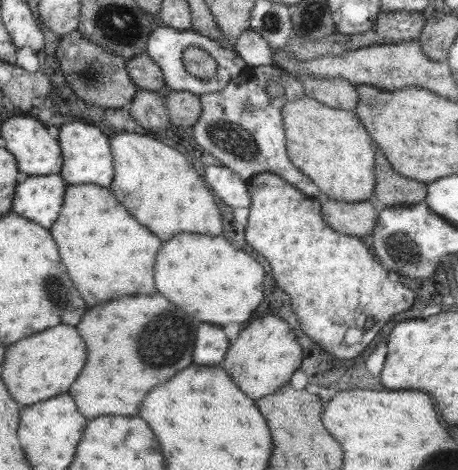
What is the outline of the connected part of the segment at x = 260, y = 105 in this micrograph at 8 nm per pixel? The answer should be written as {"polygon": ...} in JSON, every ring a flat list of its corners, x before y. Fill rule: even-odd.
{"polygon":[[274,65,245,66,238,75,222,88,222,91,199,95,200,118,191,127,194,141,206,154,216,157,219,166,233,171,238,178,248,180,260,173,268,172,282,178,304,196,318,194,318,188,296,169,286,155,282,106,294,98,304,97,302,83,292,73],[275,83,284,89,280,97,271,97,264,87]]}

